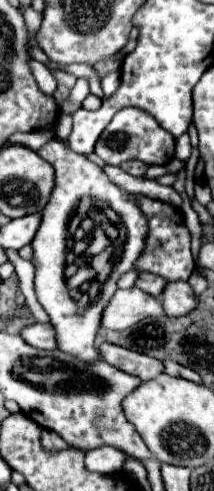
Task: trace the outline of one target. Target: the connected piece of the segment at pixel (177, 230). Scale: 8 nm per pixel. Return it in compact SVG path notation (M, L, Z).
M133 194L131 197L136 201L140 210L144 212L144 216L148 216L148 240L144 244L144 252L138 256L132 270L152 272L152 274L164 276L168 282L188 280L196 264L194 264L192 252L190 252L192 236L190 236L190 232L184 224L180 208L166 204L166 202L160 202L160 200L150 200L150 198L141 194Z

